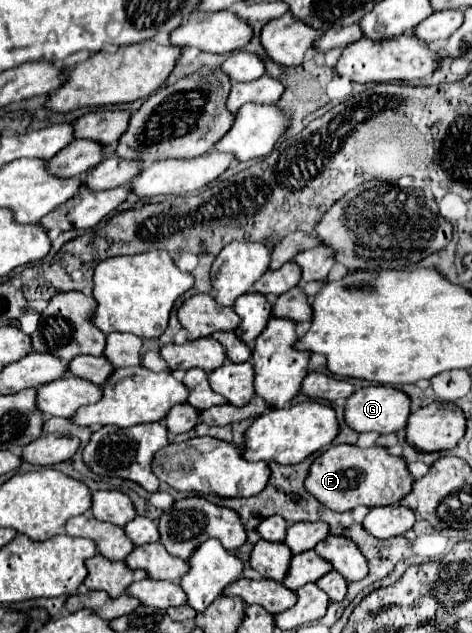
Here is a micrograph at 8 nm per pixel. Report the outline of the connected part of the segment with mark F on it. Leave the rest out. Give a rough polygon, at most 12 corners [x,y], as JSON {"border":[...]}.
{"border":[[330,447],[304,479],[332,511],[394,505],[414,481],[382,447]]}

